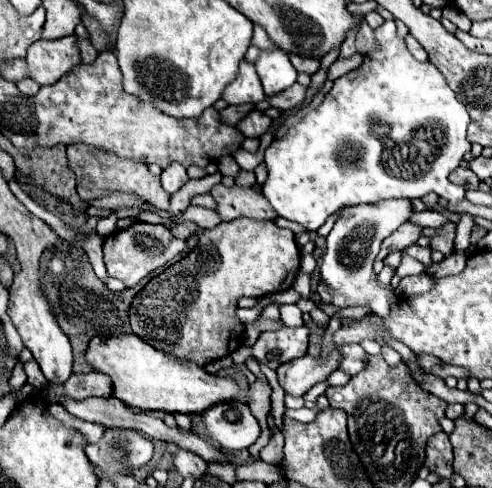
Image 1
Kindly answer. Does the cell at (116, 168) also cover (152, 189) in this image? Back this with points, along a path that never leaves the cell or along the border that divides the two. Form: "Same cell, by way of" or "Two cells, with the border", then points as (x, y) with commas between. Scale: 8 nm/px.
Same cell, by way of (116, 170)

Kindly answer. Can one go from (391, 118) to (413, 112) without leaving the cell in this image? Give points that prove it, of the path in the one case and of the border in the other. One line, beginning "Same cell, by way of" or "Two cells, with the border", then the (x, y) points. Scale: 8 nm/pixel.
Same cell, by way of (402, 114)

